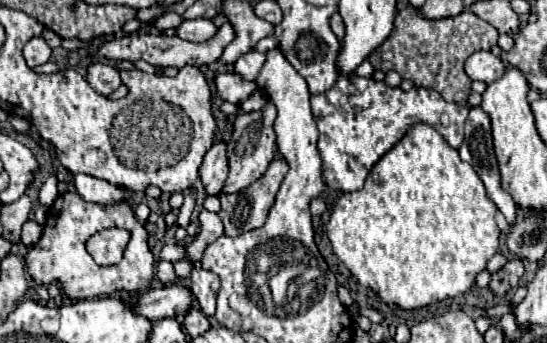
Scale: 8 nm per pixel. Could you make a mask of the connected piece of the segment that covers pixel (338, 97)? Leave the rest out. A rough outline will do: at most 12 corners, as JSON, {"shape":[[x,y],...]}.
{"shape":[[340,74],[312,96],[324,182],[360,190],[414,122],[460,148],[466,106]]}

